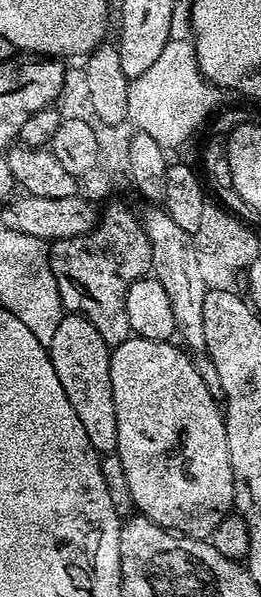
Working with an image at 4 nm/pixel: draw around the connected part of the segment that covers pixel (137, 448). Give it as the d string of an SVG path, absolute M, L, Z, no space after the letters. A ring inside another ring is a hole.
M131 335L123 344L113 345L110 354L110 377L112 378L112 398L116 406L116 426L118 427L117 458L124 466L124 475L128 478L128 487L132 490L132 502L141 515L162 528L169 528L172 532L181 532L184 536L208 538L220 526L223 518L231 515L234 508L234 479L232 478L232 458L228 458L228 434L223 409L219 401L204 386L204 378L200 378L198 365L177 343L170 340L149 340Z

